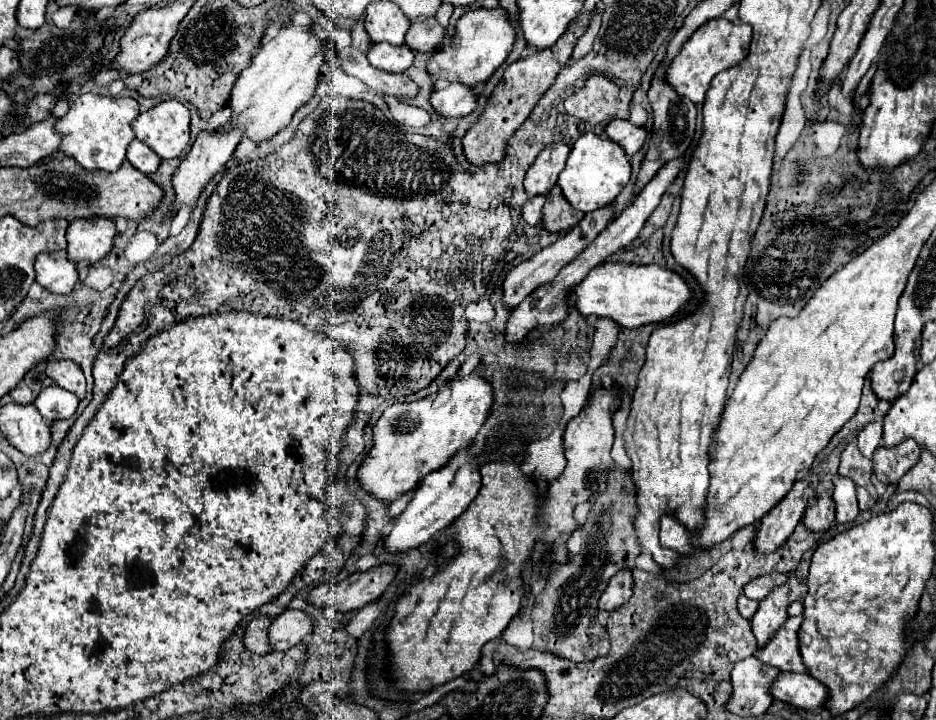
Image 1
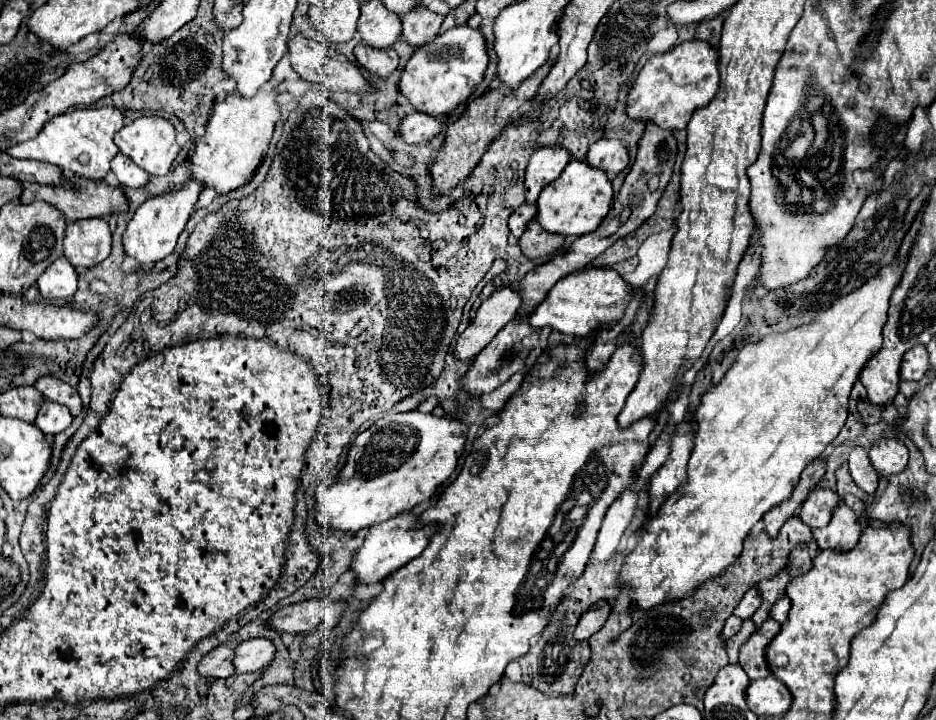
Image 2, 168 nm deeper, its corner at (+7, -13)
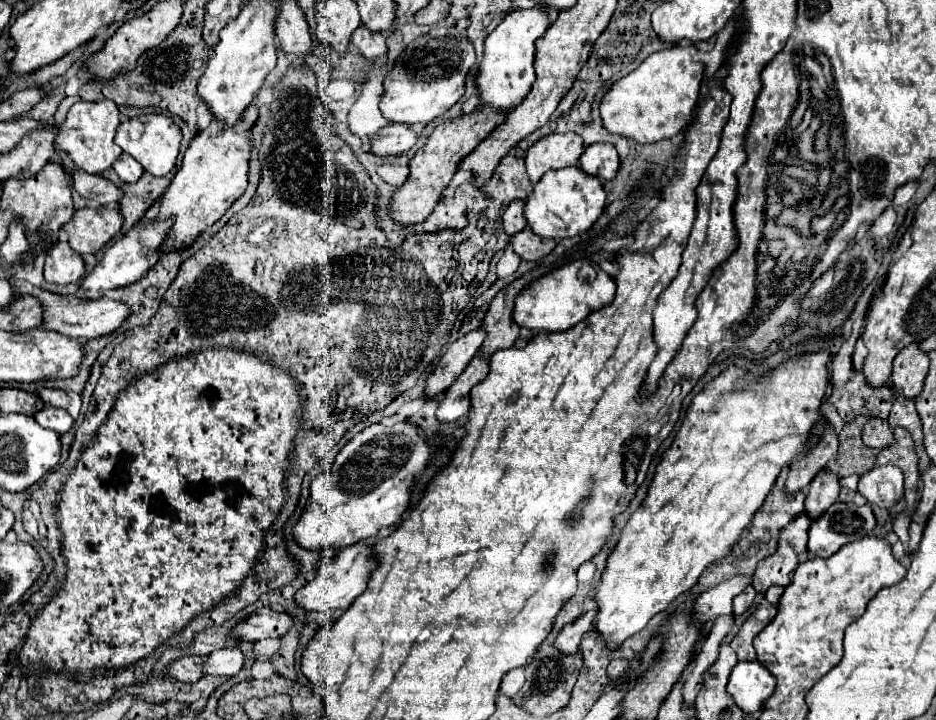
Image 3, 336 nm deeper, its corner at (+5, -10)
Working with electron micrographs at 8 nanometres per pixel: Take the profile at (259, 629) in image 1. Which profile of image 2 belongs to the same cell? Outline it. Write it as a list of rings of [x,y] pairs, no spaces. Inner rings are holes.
[[[216,647],[206,657],[202,657],[196,671],[206,679],[226,679],[226,677],[234,675],[232,657],[234,657],[234,649]]]

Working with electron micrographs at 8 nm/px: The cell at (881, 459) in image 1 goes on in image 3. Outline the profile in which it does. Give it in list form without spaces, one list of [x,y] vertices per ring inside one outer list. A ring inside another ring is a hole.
[[[872,418],[872,420],[866,422],[866,426],[862,430],[862,440],[870,448],[884,450],[886,446],[890,446],[894,442],[894,432],[892,432],[892,428],[888,426],[886,420]]]

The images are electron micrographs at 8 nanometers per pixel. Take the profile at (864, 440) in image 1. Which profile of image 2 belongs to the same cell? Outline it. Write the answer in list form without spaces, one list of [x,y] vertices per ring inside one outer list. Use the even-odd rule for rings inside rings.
[[[854,447],[850,453],[850,475],[854,483],[868,495],[872,495],[878,489],[880,475],[872,469],[872,463],[868,459],[868,449]]]

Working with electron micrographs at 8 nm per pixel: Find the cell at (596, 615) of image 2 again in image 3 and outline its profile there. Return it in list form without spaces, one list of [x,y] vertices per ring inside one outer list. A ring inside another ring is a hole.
[[[594,608],[594,610],[590,610],[590,612],[584,612],[584,614],[578,616],[572,624],[568,624],[566,628],[562,628],[562,632],[558,634],[554,646],[556,646],[558,650],[562,650],[564,654],[574,654],[574,652],[578,650],[578,646],[580,646],[582,636],[590,630],[596,614],[598,614],[598,608]]]

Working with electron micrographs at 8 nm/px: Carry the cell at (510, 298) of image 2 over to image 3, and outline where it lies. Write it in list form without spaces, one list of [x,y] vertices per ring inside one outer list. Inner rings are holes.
[[[478,326],[476,330],[468,332],[466,336],[450,344],[444,356],[440,358],[438,366],[434,368],[432,376],[428,376],[426,380],[426,394],[436,396],[438,392],[444,392],[454,382],[454,378],[462,374],[462,370],[468,366],[470,358],[476,354],[476,350],[482,346],[484,340],[486,332],[482,330],[482,326]]]

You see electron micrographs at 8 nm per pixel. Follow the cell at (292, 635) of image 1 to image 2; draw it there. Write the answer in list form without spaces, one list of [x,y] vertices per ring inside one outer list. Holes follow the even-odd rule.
[[[246,639],[234,649],[234,673],[260,671],[274,659],[274,645],[268,639]]]

